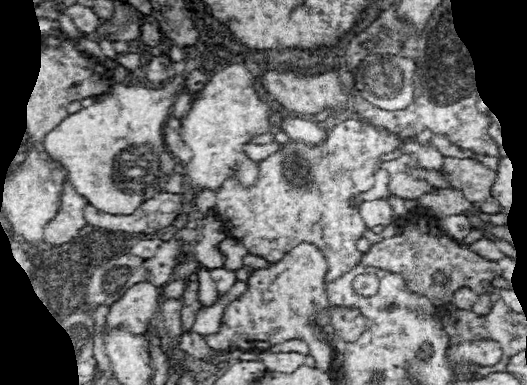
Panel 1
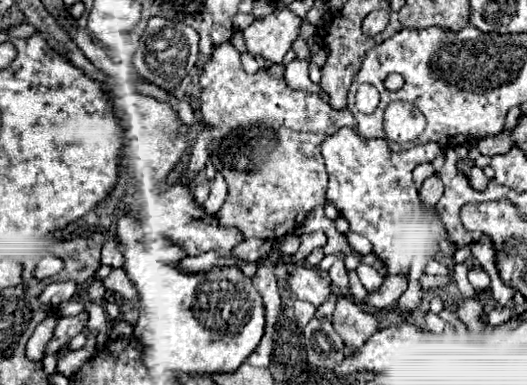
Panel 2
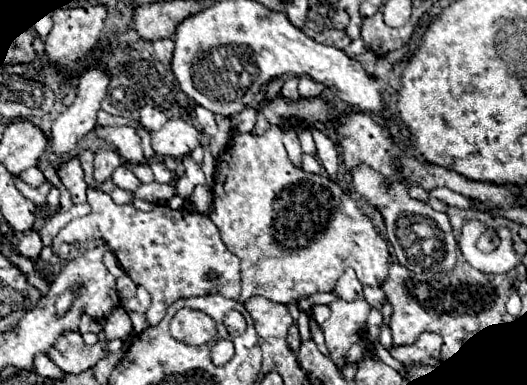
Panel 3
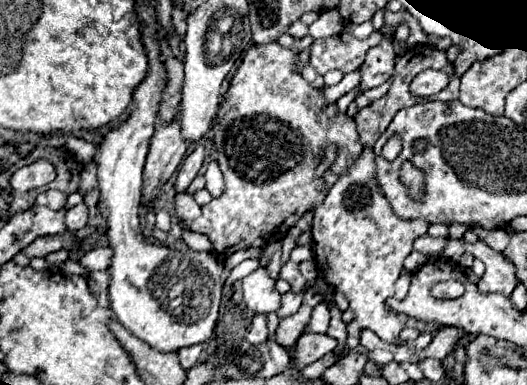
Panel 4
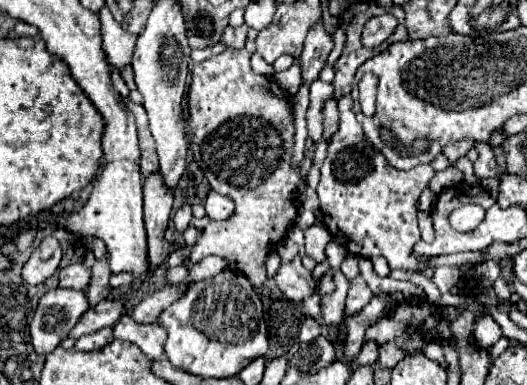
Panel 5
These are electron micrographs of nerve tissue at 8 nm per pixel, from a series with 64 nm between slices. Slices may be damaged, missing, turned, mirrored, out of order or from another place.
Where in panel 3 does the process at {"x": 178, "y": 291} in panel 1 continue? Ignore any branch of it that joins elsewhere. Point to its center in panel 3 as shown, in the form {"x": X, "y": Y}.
{"x": 160, "y": 174}

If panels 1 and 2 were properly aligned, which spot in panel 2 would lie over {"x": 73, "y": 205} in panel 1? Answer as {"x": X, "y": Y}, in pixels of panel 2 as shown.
{"x": 248, "y": 376}

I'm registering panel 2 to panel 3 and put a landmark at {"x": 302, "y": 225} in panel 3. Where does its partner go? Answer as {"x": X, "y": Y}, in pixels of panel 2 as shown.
{"x": 252, "y": 136}

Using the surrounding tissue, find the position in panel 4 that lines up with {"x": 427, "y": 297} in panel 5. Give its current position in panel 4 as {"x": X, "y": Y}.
{"x": 377, "y": 350}

